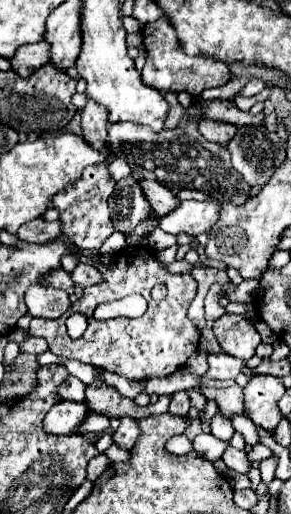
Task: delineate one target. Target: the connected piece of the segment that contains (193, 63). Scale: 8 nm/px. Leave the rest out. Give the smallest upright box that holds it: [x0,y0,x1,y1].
[142,17,232,97]

